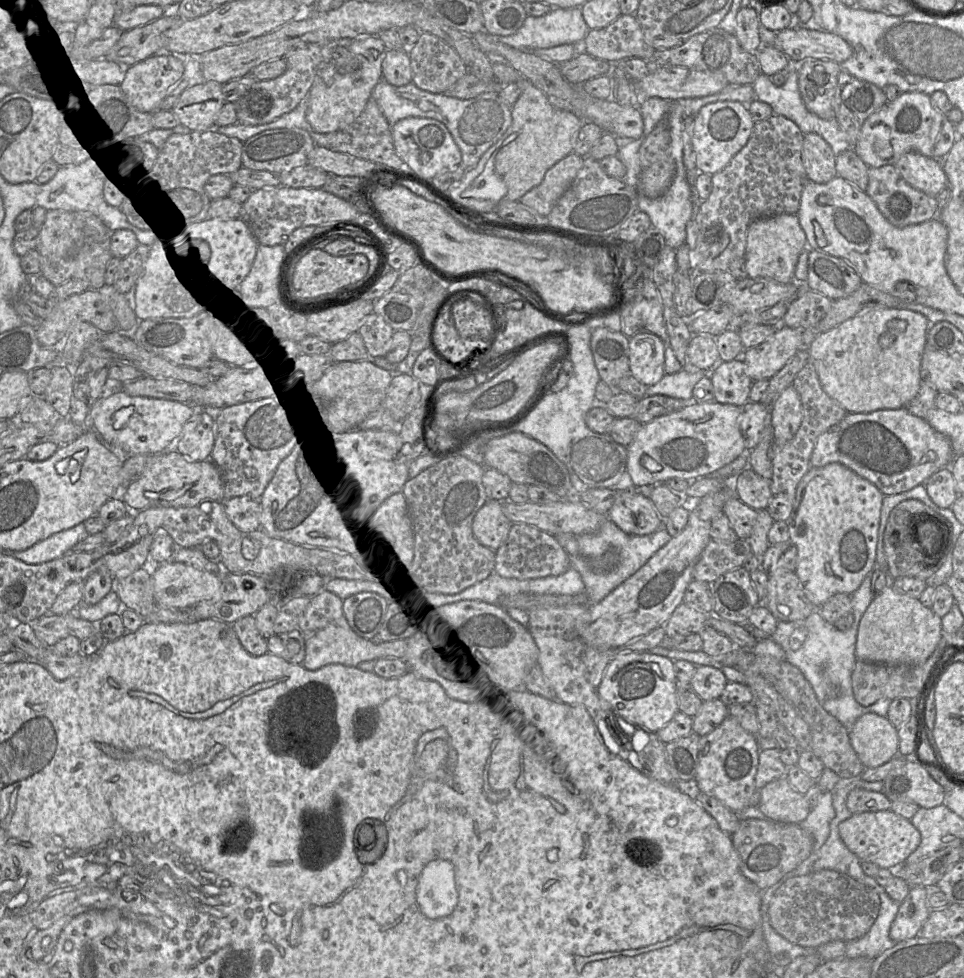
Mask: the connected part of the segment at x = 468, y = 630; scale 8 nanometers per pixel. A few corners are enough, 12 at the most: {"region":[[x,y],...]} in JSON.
{"region":[[500,605],[423,613],[410,671],[458,699],[524,687],[539,651]]}

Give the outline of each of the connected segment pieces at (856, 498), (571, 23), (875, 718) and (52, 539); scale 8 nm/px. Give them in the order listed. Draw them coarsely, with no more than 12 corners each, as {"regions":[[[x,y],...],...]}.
{"regions":[[[811,466],[786,523],[815,609],[874,571],[883,493]],[[581,8],[528,15],[498,40],[520,50],[582,43]],[[863,714],[849,738],[864,768],[898,756],[897,728]],[[84,523],[25,550],[6,553],[39,564],[66,555],[88,536]]]}

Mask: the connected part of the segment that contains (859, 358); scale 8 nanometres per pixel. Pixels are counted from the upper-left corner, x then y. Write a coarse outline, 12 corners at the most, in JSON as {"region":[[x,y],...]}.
{"region":[[873,308],[808,347],[847,413],[918,394],[930,325]]}

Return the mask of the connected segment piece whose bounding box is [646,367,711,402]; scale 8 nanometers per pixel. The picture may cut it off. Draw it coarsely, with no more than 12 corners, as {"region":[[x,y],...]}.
{"region":[[686,367],[647,387],[646,396],[693,402],[694,386],[710,372]]}

